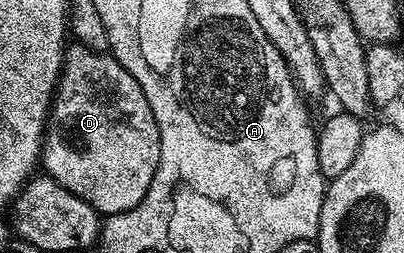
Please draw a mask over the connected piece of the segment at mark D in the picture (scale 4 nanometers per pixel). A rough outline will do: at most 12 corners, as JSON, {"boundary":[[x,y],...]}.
{"boundary":[[69,46],[43,170],[101,216],[160,168],[146,93]]}

